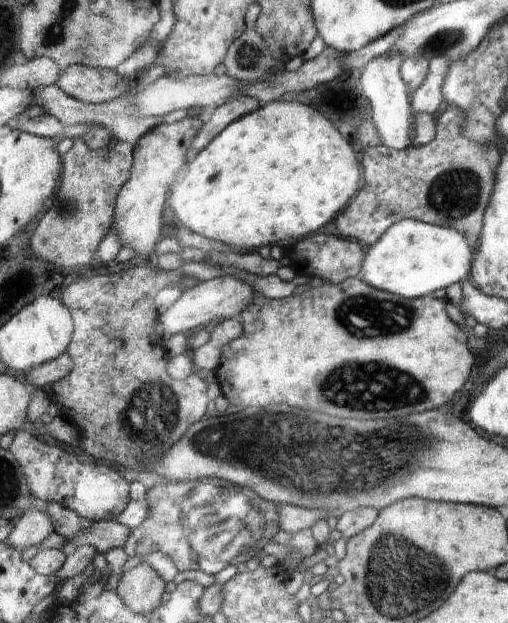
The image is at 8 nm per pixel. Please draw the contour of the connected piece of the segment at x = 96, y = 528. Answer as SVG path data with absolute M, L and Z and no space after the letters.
M117 520L93 521L85 526L71 539L73 546L89 545L96 552L106 554L111 548L123 547L130 528L117 522Z

